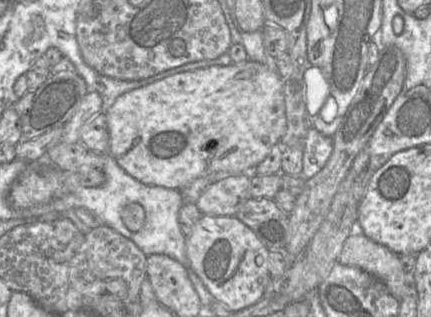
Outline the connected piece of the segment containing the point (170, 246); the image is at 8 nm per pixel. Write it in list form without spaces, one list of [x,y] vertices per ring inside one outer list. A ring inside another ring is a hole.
[[[109,152],[102,154],[102,170],[105,174],[105,182],[102,186],[80,186],[73,192],[44,204],[49,204],[52,212],[70,210],[75,207],[87,208],[99,218],[102,224],[113,228],[134,242],[147,256],[164,254],[180,262],[186,269],[192,269],[186,253],[186,236],[182,233],[178,222],[179,210],[184,203],[180,189],[144,184],[121,168]],[[131,203],[139,203],[145,210],[145,222],[138,232],[130,231],[121,216],[123,208]]]

